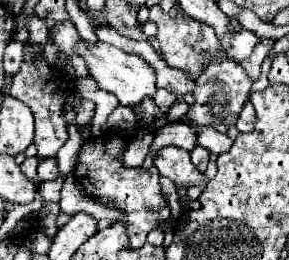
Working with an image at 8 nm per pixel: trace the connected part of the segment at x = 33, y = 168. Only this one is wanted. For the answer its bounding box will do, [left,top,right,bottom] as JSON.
[20,156,41,184]

